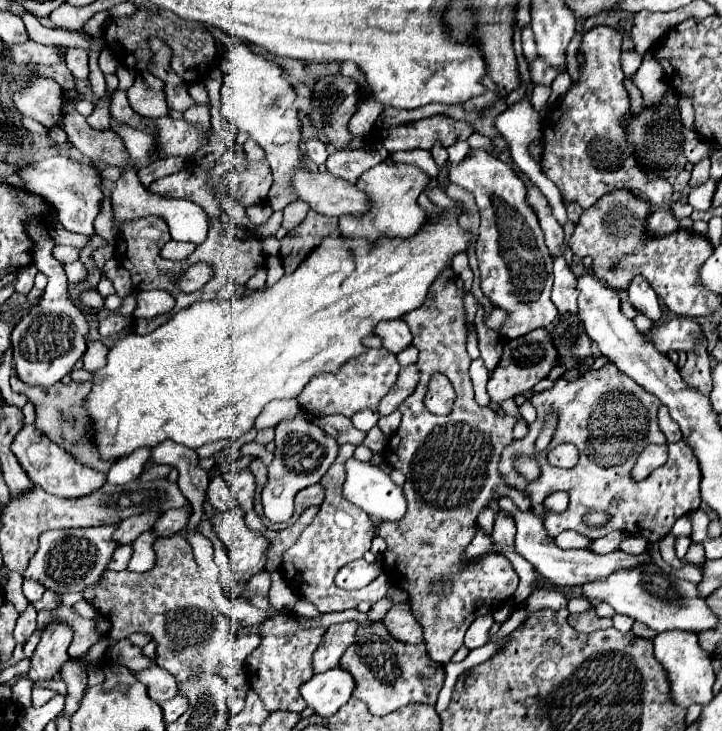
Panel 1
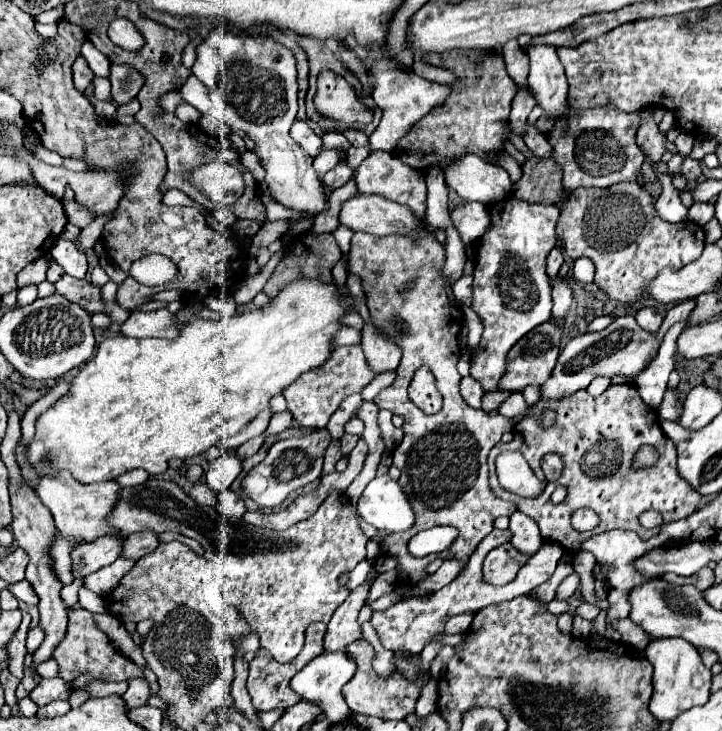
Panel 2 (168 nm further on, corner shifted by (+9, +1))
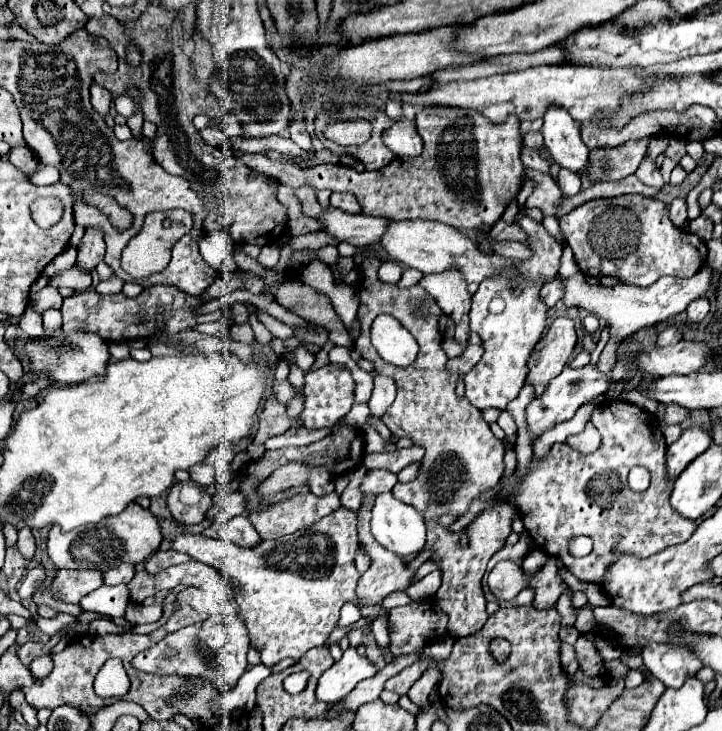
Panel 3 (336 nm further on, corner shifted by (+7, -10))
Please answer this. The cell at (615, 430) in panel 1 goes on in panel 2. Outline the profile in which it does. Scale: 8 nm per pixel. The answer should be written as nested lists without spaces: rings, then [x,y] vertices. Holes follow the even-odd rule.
[[[611,384],[601,396],[591,396],[587,390],[581,390],[569,396],[569,400],[539,400],[533,406],[533,416],[519,422],[513,430],[513,436],[515,438],[509,444],[499,442],[489,454],[491,488],[495,496],[515,502],[519,512],[533,518],[541,530],[543,540],[561,544],[565,552],[575,554],[581,548],[581,542],[585,542],[589,536],[601,534],[611,528],[633,530],[639,534],[641,540],[649,540],[657,536],[661,528],[641,528],[637,520],[641,512],[657,510],[661,512],[663,522],[669,524],[691,516],[699,506],[701,496],[697,496],[697,492],[693,492],[681,480],[681,476],[677,476],[675,444],[663,434],[657,422],[657,414],[653,414],[653,410],[645,406],[635,386]],[[545,410],[557,412],[557,420],[549,428],[543,428],[537,420],[533,420],[541,418],[541,412]],[[641,446],[653,446],[659,452],[659,460],[655,466],[633,468],[633,458]],[[507,450],[519,450],[540,480],[545,479],[541,470],[541,458],[547,452],[557,452],[563,458],[561,478],[549,482],[537,500],[527,500],[503,490],[495,476],[495,458]],[[557,486],[567,486],[569,492],[565,502],[551,504],[549,496]],[[579,508],[591,508],[599,516],[599,526],[589,532],[577,532],[571,526],[571,514]]]

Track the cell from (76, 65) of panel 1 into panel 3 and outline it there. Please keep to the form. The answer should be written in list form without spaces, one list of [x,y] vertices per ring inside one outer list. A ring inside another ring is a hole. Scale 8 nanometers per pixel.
[[[97,83],[91,85],[91,105],[93,105],[93,109],[95,109],[101,117],[107,115],[109,105],[111,105],[111,99],[113,99],[113,95],[111,95],[107,89],[103,89],[103,87],[97,85]]]

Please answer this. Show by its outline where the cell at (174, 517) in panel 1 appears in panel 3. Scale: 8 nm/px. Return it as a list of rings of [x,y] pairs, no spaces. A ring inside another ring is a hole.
[[[121,563],[119,567],[113,567],[105,573],[105,585],[117,585],[117,583],[129,583],[135,575],[135,565]]]

